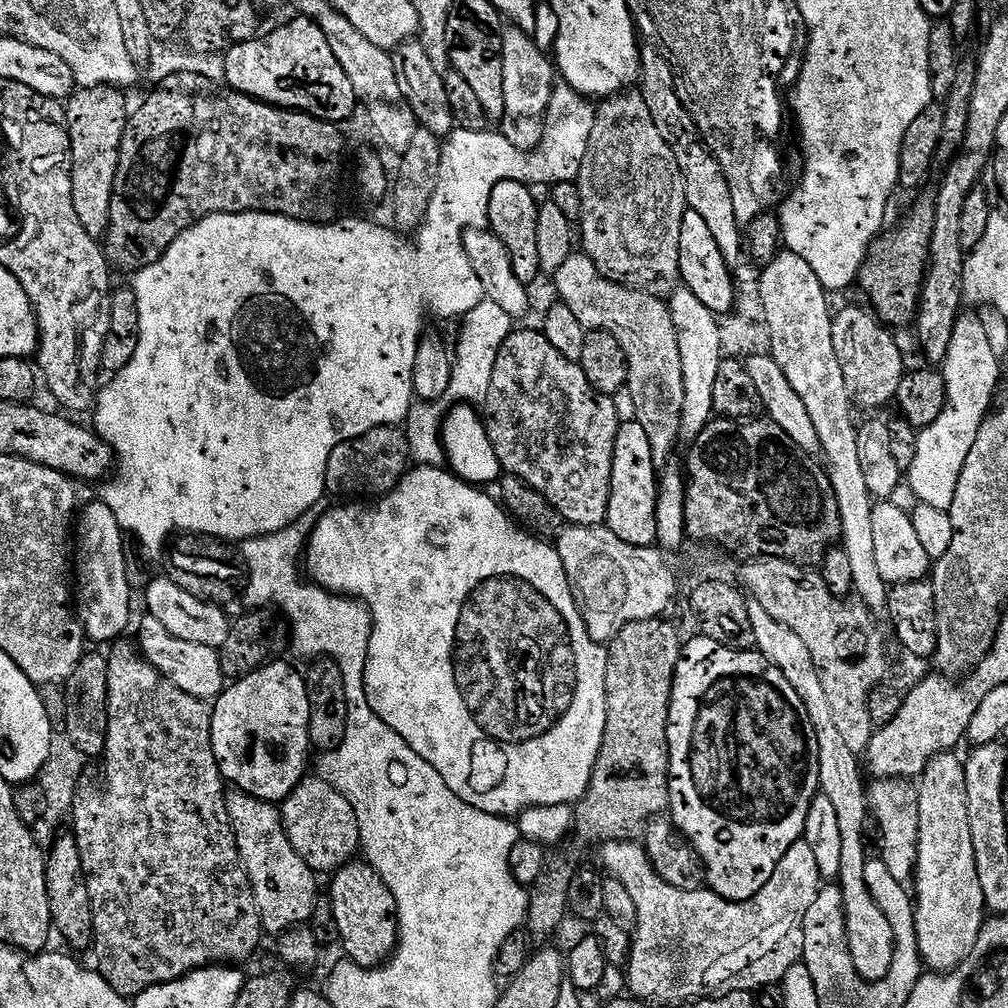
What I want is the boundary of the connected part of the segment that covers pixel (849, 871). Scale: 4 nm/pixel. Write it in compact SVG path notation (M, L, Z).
M846 860L842 864L844 870L844 920L848 923L848 944L852 947L852 960L856 968L861 972L863 979L875 982L884 979L884 975L890 970L890 966L898 959L898 949L892 920L886 918L884 909L868 888L868 882L864 879L863 869L857 865L852 866Z

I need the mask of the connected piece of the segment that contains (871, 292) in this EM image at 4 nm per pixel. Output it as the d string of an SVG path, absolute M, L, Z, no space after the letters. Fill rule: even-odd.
M931 199L924 200L893 232L885 231L872 241L868 256L860 268L858 288L868 295L867 303L885 325L908 324L917 319L916 311L920 308L920 295L926 292L926 277L930 272L930 253L932 250L932 231L936 229L936 206Z

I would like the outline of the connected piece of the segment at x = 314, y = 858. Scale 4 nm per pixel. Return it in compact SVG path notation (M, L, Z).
M307 775L282 804L282 819L288 837L315 871L337 871L351 863L356 851L361 851L361 824L358 814L343 791L331 780Z

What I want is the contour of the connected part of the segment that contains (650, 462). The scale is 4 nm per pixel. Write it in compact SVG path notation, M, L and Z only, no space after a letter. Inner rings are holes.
M623 421L616 439L613 460L611 498L609 500L607 527L618 534L623 541L636 547L653 547L657 541L657 500L660 491L658 482L658 461L652 448L652 434L645 421Z

